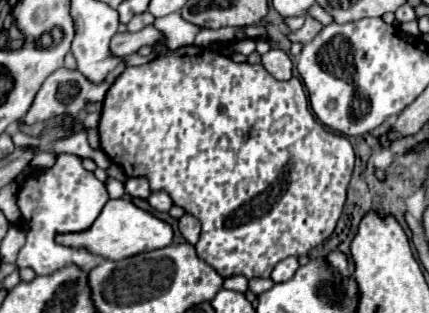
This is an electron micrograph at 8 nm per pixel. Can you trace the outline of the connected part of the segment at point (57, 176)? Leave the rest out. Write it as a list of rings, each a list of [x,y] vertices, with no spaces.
[[[56,153],[54,165],[44,171],[30,173],[26,183],[18,191],[16,203],[22,215],[22,227],[26,229],[26,243],[18,253],[16,265],[30,267],[36,271],[36,275],[52,275],[54,271],[68,265],[76,265],[84,271],[96,267],[102,261],[98,255],[92,255],[88,249],[60,245],[56,243],[56,235],[80,233],[84,229],[90,229],[108,199],[110,197],[106,185],[98,181],[94,173],[82,167],[82,157],[70,153]]]

